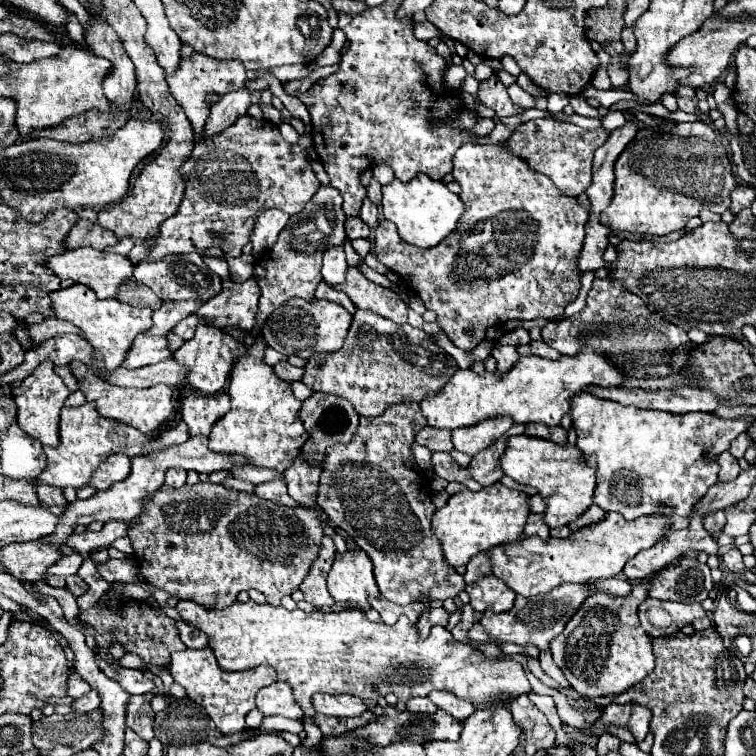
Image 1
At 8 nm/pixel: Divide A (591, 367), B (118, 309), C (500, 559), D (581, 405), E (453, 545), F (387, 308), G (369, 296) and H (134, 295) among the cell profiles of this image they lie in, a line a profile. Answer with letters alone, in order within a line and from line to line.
A
B
C
D
E
F G
H

